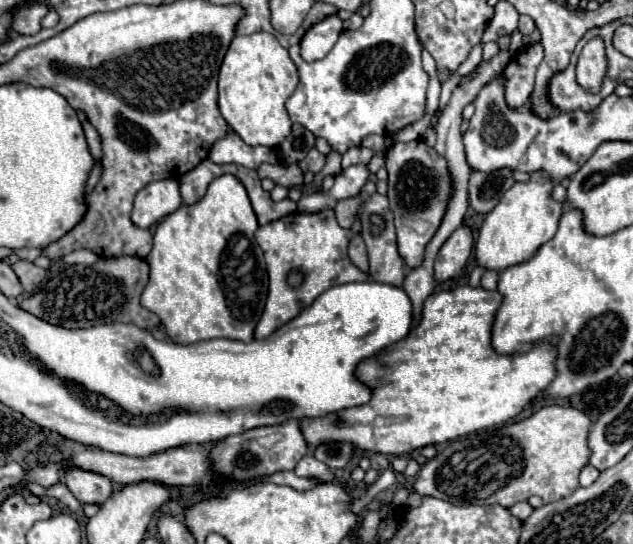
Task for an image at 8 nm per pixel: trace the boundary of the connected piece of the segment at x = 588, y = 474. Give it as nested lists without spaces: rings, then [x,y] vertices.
[[[585,466],[583,470],[581,470],[581,476],[579,476],[579,482],[581,482],[581,486],[591,486],[597,478],[599,478],[599,470],[597,468],[593,468],[593,466]]]

